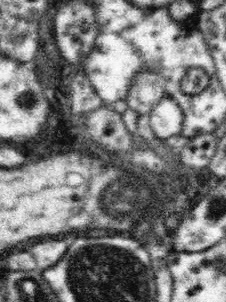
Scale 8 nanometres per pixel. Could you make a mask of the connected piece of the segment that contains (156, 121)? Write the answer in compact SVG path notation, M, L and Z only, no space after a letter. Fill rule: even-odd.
M172 98L160 100L150 109L148 115L154 134L163 141L182 132L182 109Z

